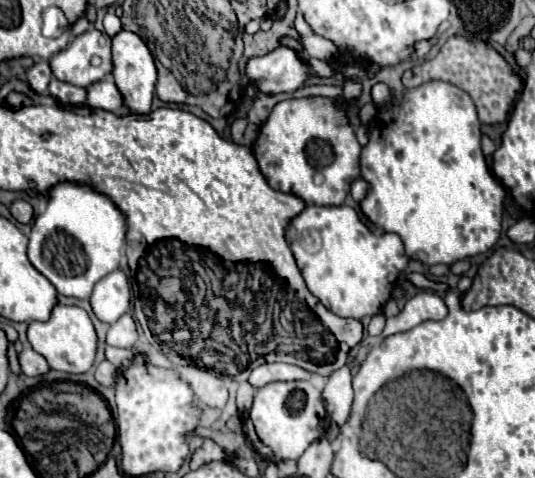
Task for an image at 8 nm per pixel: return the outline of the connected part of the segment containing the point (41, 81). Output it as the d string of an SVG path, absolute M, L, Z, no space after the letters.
M48 61L36 63L36 65L30 67L28 73L26 73L26 83L28 83L30 89L32 89L34 93L38 93L38 95L44 95L44 93L46 93L50 79L52 79L52 71L50 71Z

